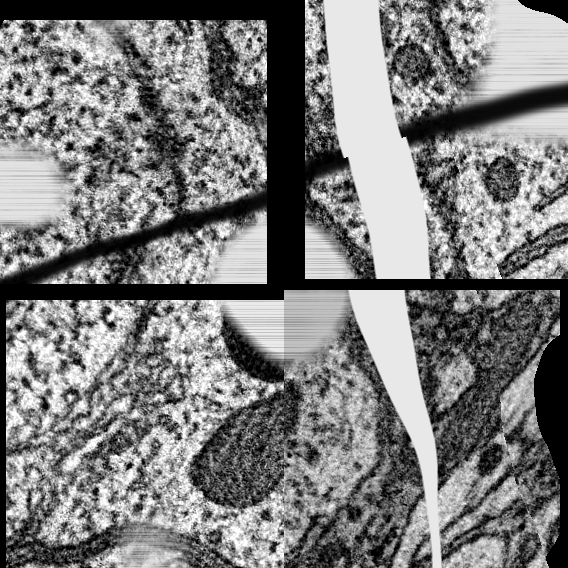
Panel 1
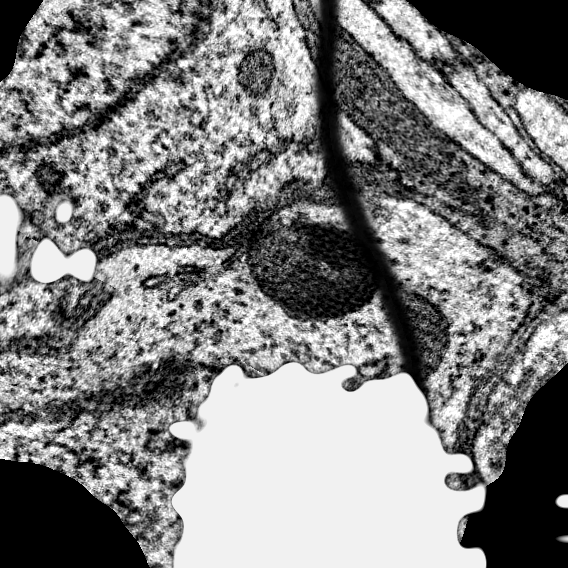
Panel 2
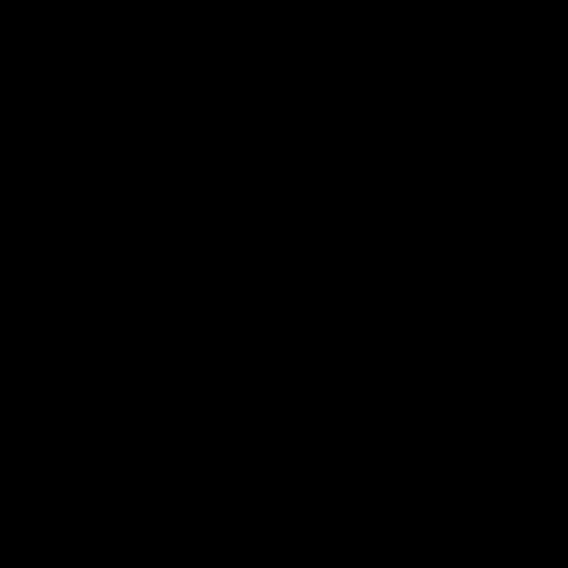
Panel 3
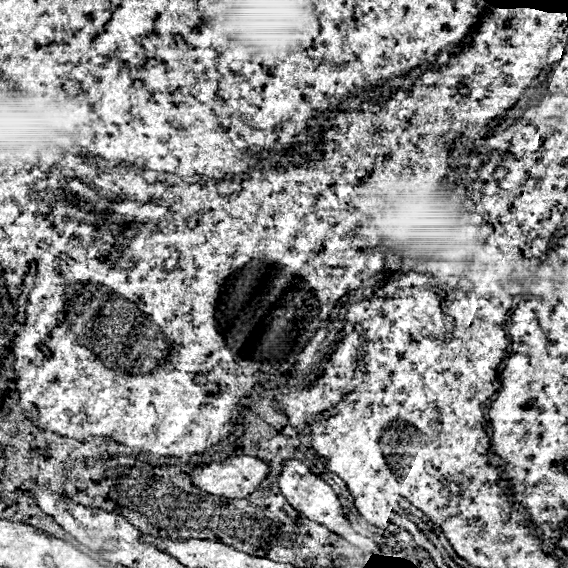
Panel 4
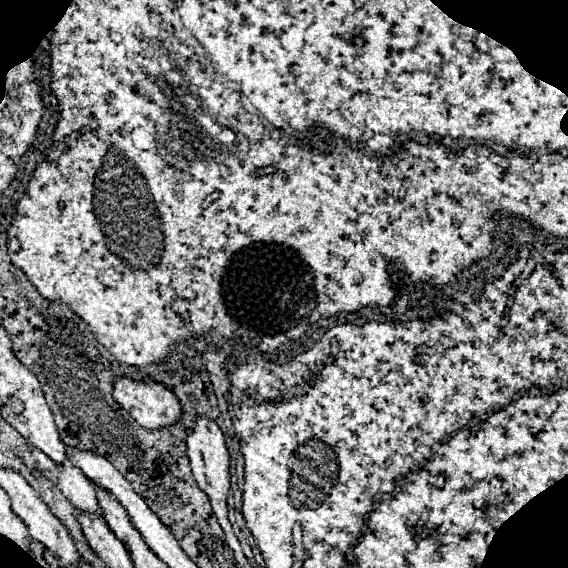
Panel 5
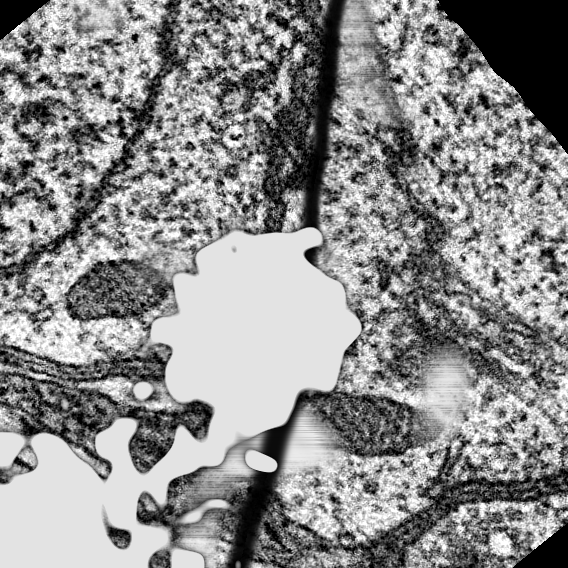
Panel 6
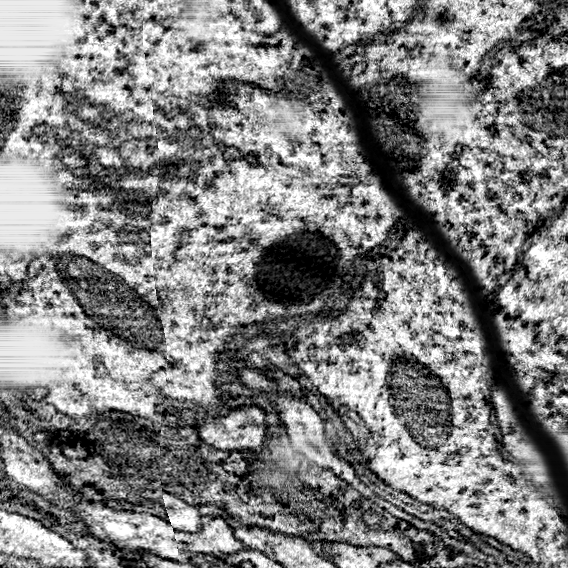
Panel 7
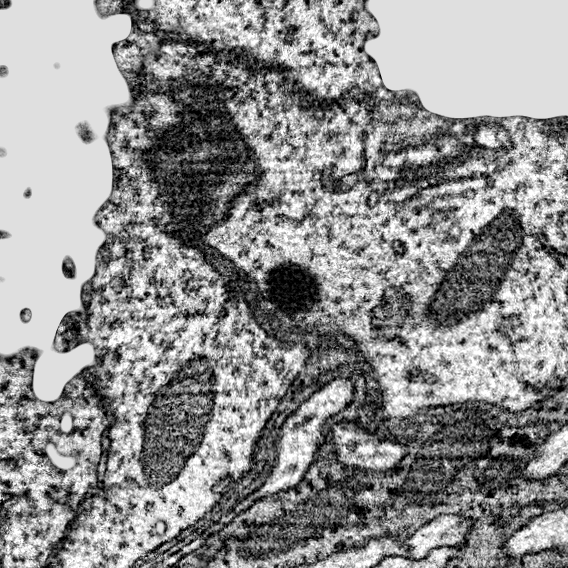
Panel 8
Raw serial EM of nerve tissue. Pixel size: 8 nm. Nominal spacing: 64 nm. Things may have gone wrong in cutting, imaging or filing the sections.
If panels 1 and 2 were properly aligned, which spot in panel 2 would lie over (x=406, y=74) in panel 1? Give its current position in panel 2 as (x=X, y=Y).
(x=62, y=185)

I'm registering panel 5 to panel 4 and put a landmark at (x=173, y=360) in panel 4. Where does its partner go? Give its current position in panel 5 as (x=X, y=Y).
(x=164, y=280)

